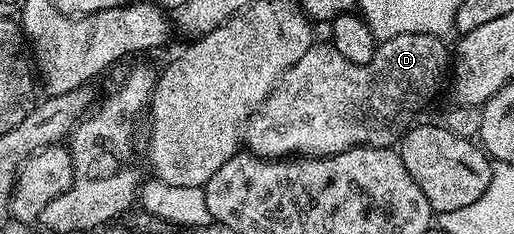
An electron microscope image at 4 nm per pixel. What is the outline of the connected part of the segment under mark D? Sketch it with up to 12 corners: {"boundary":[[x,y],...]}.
{"boundary":[[433,34],[312,43],[245,129],[265,160],[389,148],[449,72]]}

